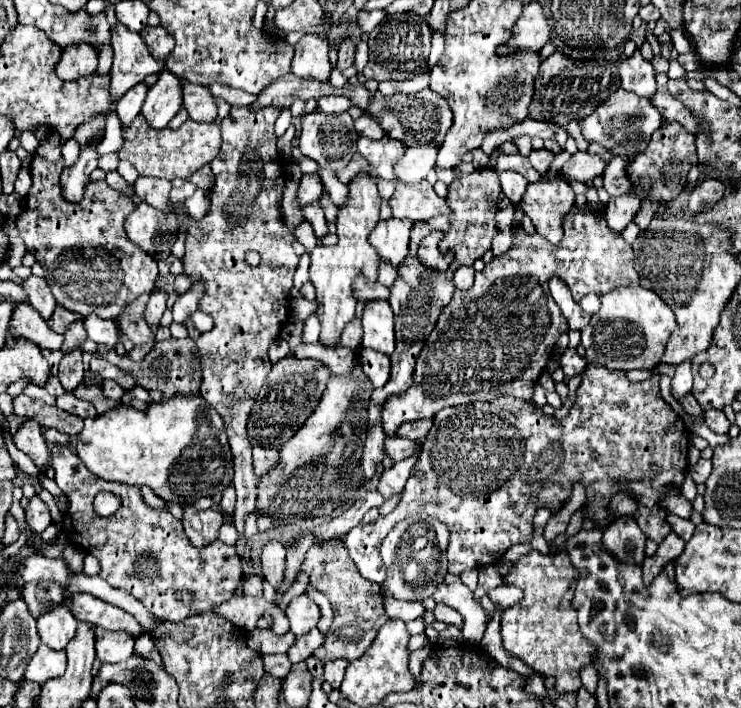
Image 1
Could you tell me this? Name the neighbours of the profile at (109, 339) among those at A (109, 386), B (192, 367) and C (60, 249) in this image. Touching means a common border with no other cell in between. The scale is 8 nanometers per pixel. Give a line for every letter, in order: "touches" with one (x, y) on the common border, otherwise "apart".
A: apart
B: touches (106, 346)
C: touches (99, 317)

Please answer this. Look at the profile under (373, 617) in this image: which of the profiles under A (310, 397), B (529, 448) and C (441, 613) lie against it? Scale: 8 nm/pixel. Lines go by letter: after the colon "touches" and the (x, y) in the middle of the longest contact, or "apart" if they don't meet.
A: apart
B: touches (355, 564)
C: apart

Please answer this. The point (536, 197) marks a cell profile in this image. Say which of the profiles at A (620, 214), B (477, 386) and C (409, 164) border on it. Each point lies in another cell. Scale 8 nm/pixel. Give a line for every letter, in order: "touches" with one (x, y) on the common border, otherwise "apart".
A: apart
B: touches (562, 230)
C: apart

